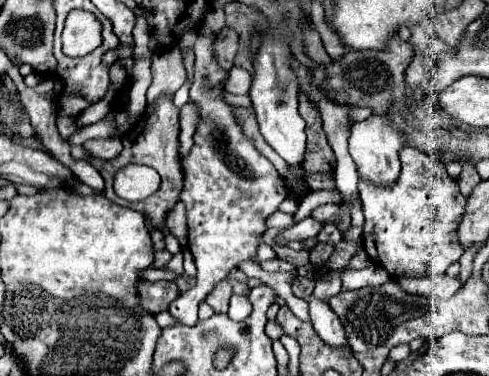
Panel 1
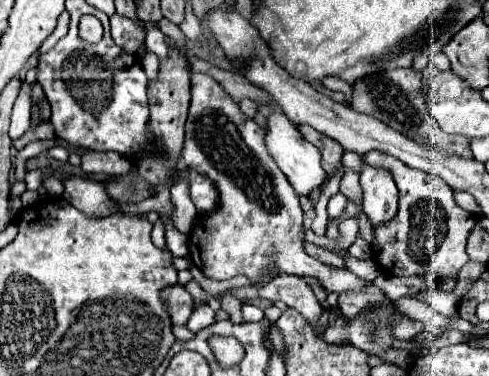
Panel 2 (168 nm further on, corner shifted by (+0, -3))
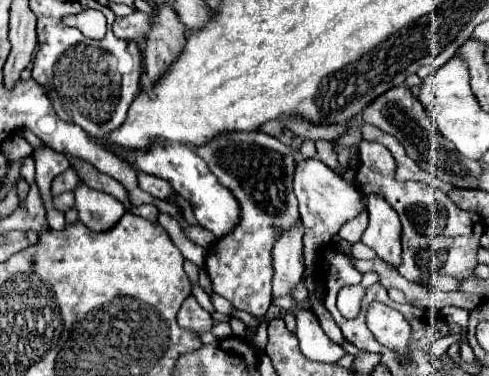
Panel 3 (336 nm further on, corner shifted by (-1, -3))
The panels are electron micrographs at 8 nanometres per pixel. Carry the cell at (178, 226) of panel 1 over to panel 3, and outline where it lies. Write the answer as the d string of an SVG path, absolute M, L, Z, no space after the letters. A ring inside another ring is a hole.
M85 183L77 187L75 209L79 211L79 221L83 221L93 231L111 229L111 225L115 225L115 221L119 221L119 217L123 217L127 211L119 199L109 193L91 189Z

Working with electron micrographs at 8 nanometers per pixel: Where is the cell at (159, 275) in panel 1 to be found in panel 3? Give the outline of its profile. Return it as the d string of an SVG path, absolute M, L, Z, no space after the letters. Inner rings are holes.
M303 225L285 233L273 249L273 297L291 297L293 289L303 281Z

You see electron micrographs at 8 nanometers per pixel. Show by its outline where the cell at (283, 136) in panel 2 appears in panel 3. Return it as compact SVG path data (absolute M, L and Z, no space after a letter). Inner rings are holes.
M297 159L295 161L295 177L293 177L293 189L295 195L299 199L299 213L301 213L301 223L305 227L303 233L303 259L305 259L305 285L309 289L309 303L311 303L311 311L317 315L323 331L335 341L341 343L343 335L337 329L331 313L325 307L325 293L323 293L323 285L315 281L315 259L319 255L319 251L323 247L327 247L327 243L331 241L331 235L335 235L339 231L339 227L355 217L365 203L361 201L361 193L357 191L355 185L349 185L343 181L341 175L337 175L333 169L329 169L327 165L323 165L319 159Z

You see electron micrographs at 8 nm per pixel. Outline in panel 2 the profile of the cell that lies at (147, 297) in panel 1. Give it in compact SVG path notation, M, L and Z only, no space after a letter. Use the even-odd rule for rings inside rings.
M174 285L174 287L166 289L162 293L162 297L164 297L166 305L168 305L172 323L174 325L186 325L186 321L190 319L190 313L194 311L194 299L192 299L192 295L184 287Z

